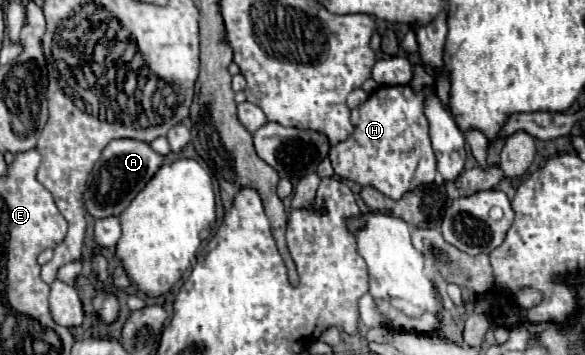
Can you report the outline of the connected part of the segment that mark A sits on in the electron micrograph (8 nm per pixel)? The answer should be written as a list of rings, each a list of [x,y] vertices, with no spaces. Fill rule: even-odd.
[[[112,140],[100,160],[94,164],[94,170],[90,172],[86,192],[84,192],[84,204],[86,210],[94,218],[106,218],[106,216],[118,216],[130,200],[144,188],[144,184],[154,176],[154,172],[162,166],[164,156],[156,154],[146,142],[140,140]]]

